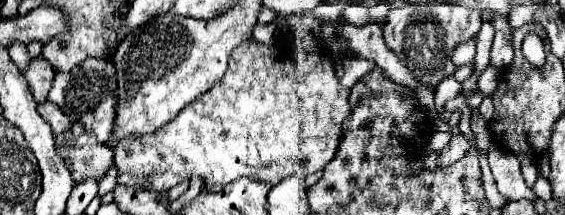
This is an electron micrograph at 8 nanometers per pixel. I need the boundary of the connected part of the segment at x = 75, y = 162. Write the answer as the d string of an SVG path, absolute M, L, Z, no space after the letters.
M77 123L71 133L71 147L67 147L67 167L77 183L83 183L87 179L101 179L107 175L107 171L113 167L113 147L99 143L91 133L83 131Z

